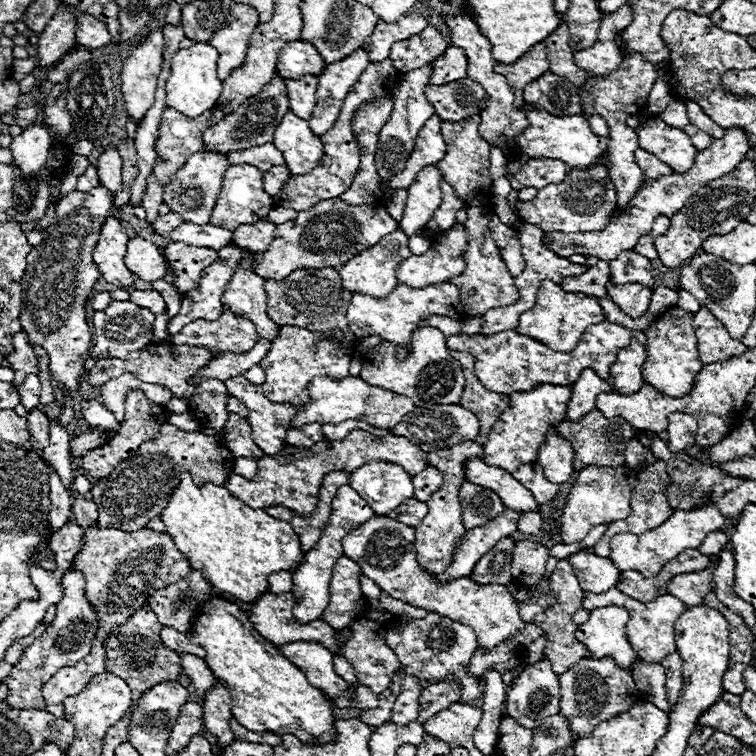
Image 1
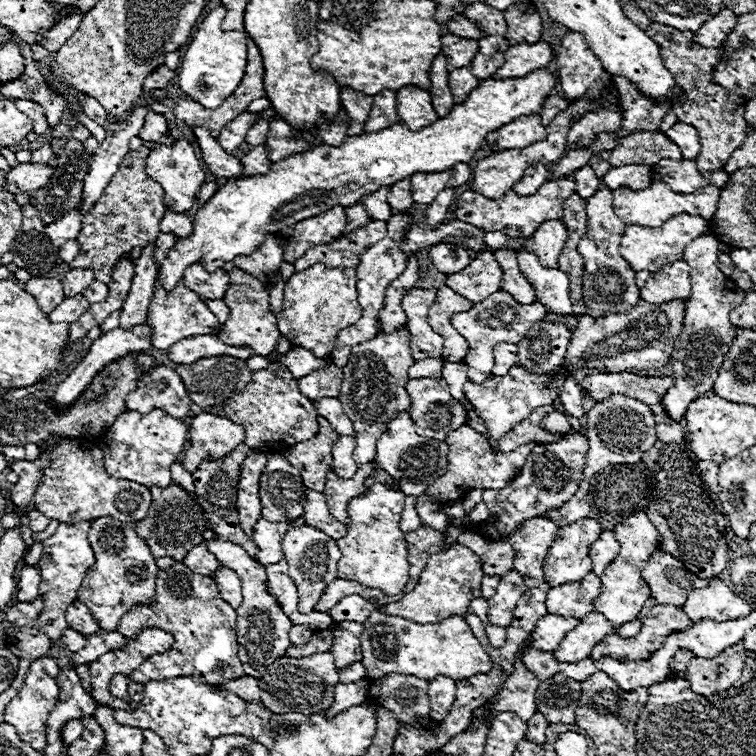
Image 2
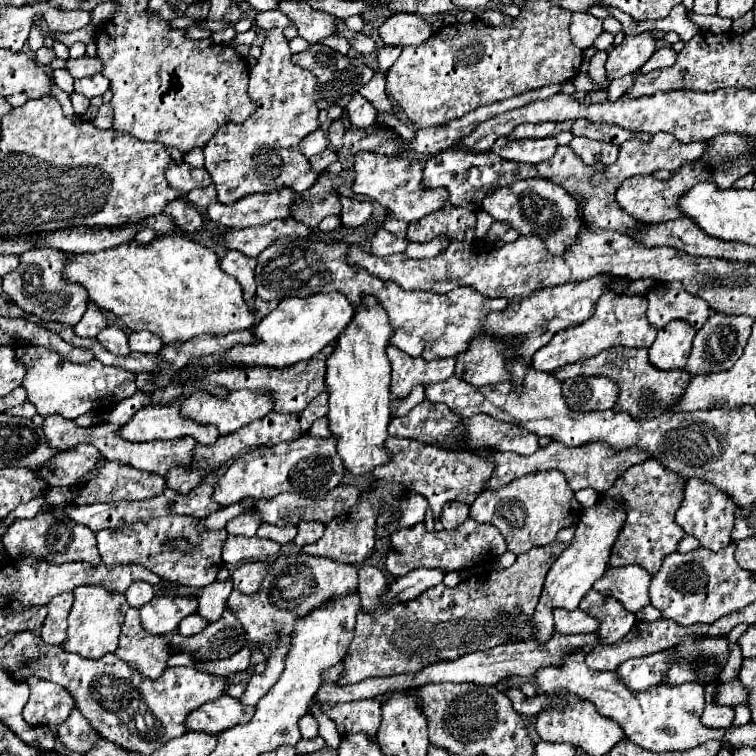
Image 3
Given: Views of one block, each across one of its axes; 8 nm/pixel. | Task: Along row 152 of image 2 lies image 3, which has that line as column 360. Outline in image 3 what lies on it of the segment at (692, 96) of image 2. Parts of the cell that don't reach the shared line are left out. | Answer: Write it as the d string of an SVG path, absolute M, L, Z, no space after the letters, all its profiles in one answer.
M366 698L362 702L326 704L322 706L322 710L336 724L342 736L356 732L366 732L368 736L374 736L382 722L380 702L376 698Z

